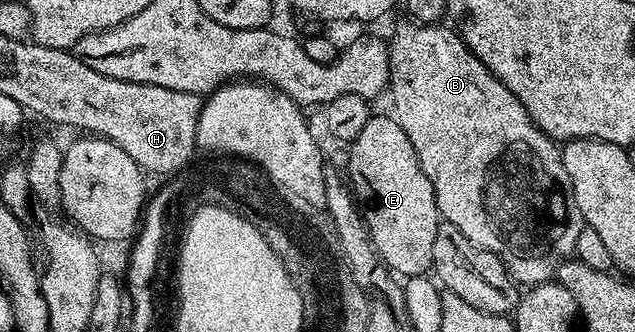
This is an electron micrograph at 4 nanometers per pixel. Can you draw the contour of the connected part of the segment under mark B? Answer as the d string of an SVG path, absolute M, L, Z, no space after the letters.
M407 20L389 38L393 117L405 128L413 152L417 152L421 172L433 184L440 219L453 224L473 244L498 254L516 283L530 288L552 281L563 263L574 255L577 236L581 236L585 225L573 196L573 184L569 184L569 172L565 172L562 149L555 139L537 128L525 104L481 64L464 44L462 33L454 34L445 27Z

